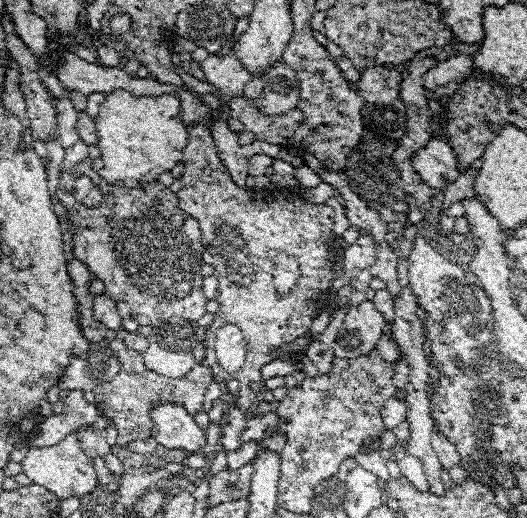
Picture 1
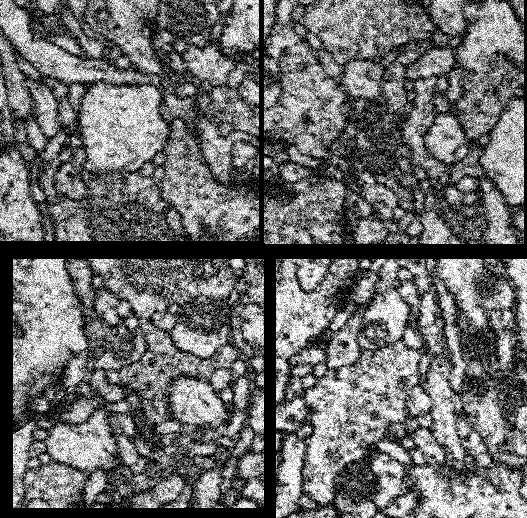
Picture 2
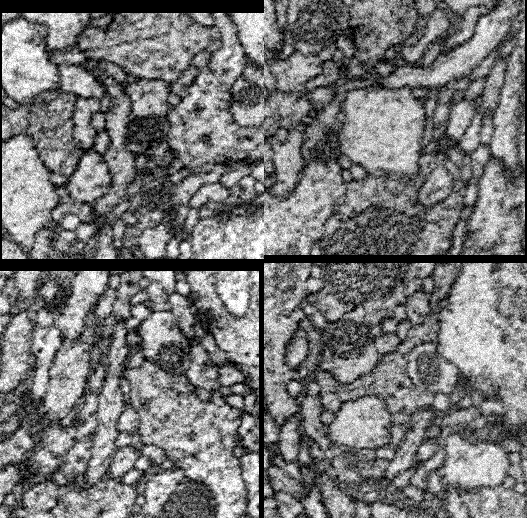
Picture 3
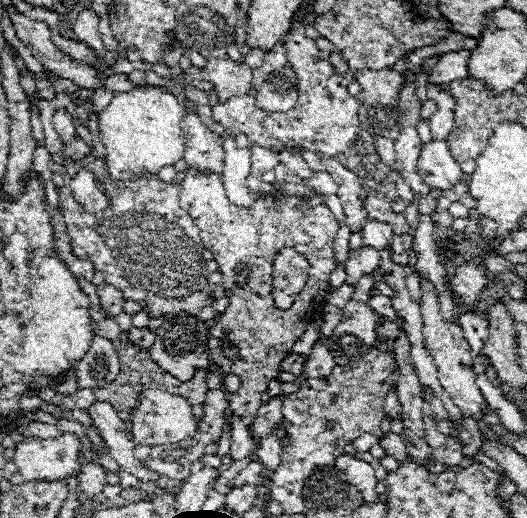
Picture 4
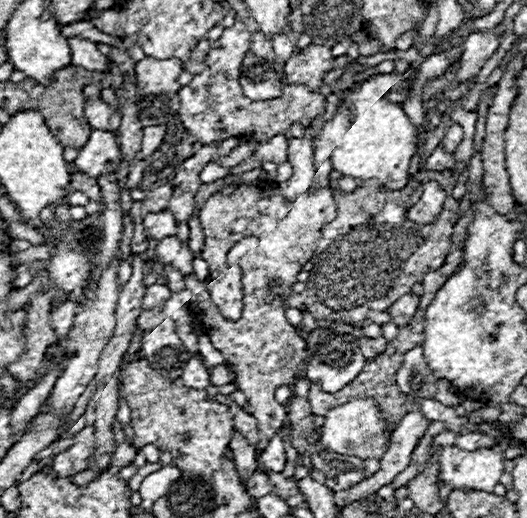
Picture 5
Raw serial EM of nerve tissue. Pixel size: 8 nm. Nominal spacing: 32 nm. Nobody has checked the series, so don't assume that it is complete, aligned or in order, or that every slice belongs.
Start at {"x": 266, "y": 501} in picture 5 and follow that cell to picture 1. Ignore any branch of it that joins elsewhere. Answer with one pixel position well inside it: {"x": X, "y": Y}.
{"x": 234, "y": 512}

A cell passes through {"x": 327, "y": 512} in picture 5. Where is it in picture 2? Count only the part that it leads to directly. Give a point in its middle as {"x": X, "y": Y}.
{"x": 208, "y": 485}

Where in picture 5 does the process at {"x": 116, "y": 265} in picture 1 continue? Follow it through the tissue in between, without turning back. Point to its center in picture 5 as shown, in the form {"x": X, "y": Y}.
{"x": 370, "y": 253}

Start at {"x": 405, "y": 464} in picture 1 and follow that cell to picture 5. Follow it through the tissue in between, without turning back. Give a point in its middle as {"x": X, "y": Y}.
{"x": 124, "y": 452}

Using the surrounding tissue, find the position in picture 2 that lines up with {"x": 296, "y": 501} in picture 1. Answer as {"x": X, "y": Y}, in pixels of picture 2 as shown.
{"x": 322, "y": 491}

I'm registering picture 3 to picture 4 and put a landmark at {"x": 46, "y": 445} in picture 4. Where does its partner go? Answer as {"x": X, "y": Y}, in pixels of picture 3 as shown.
{"x": 480, "y": 449}

